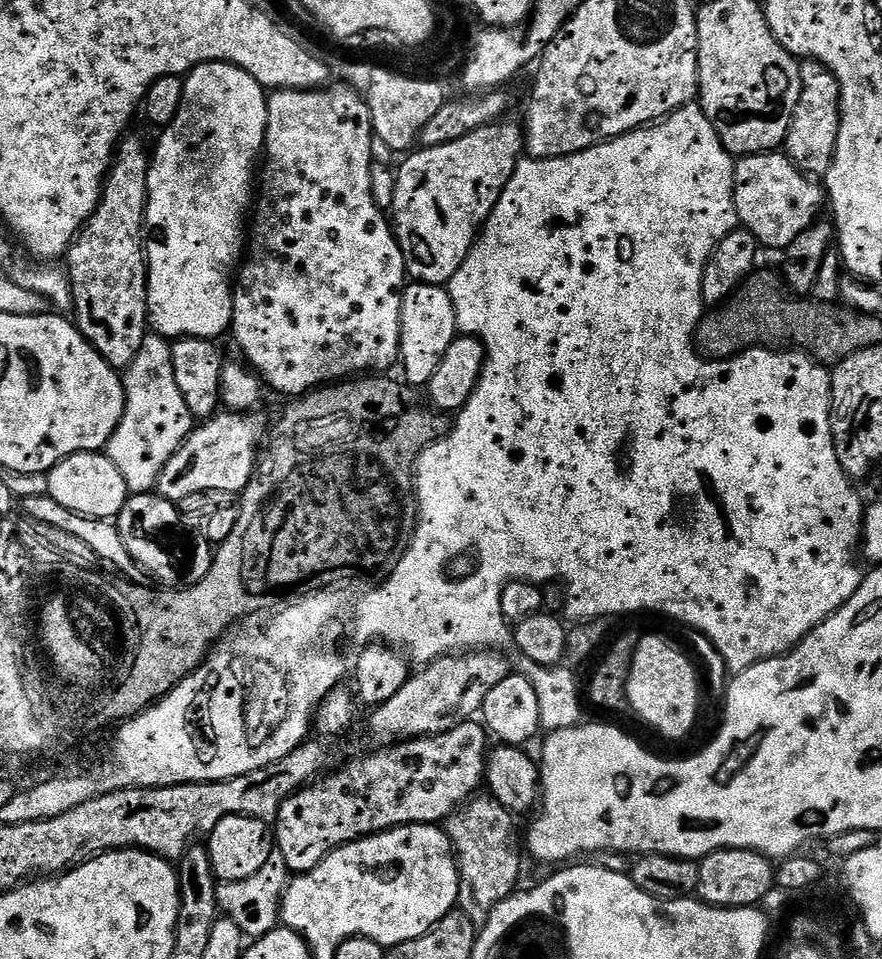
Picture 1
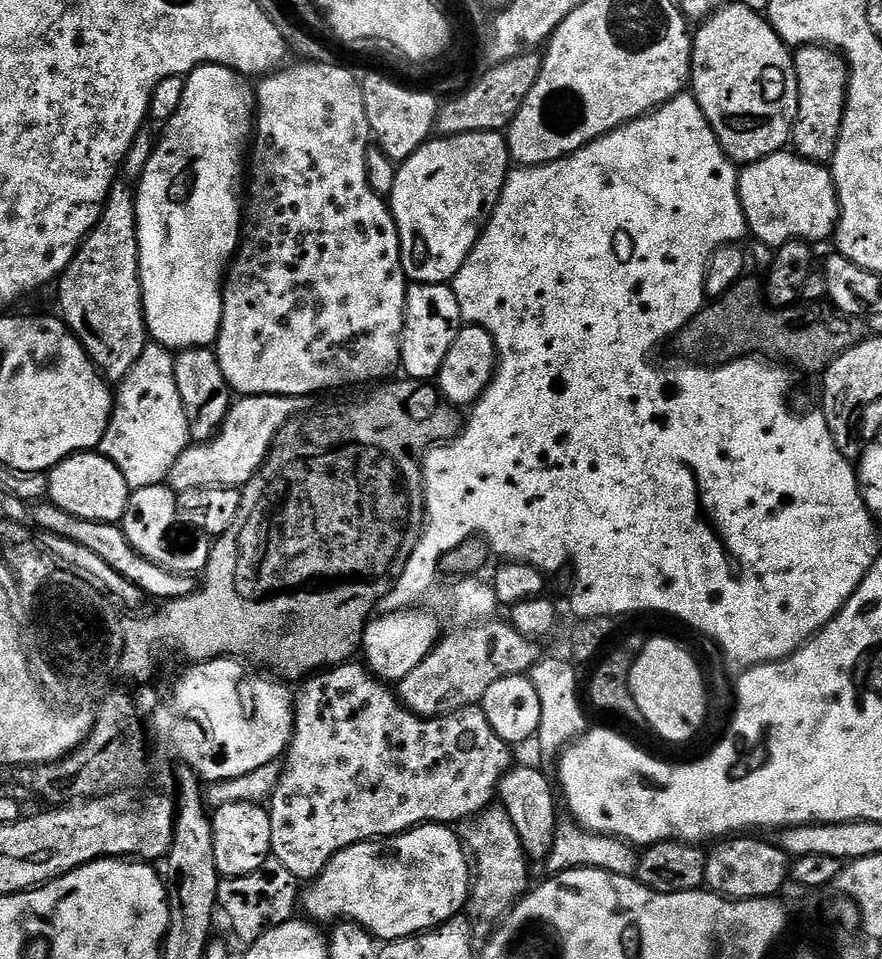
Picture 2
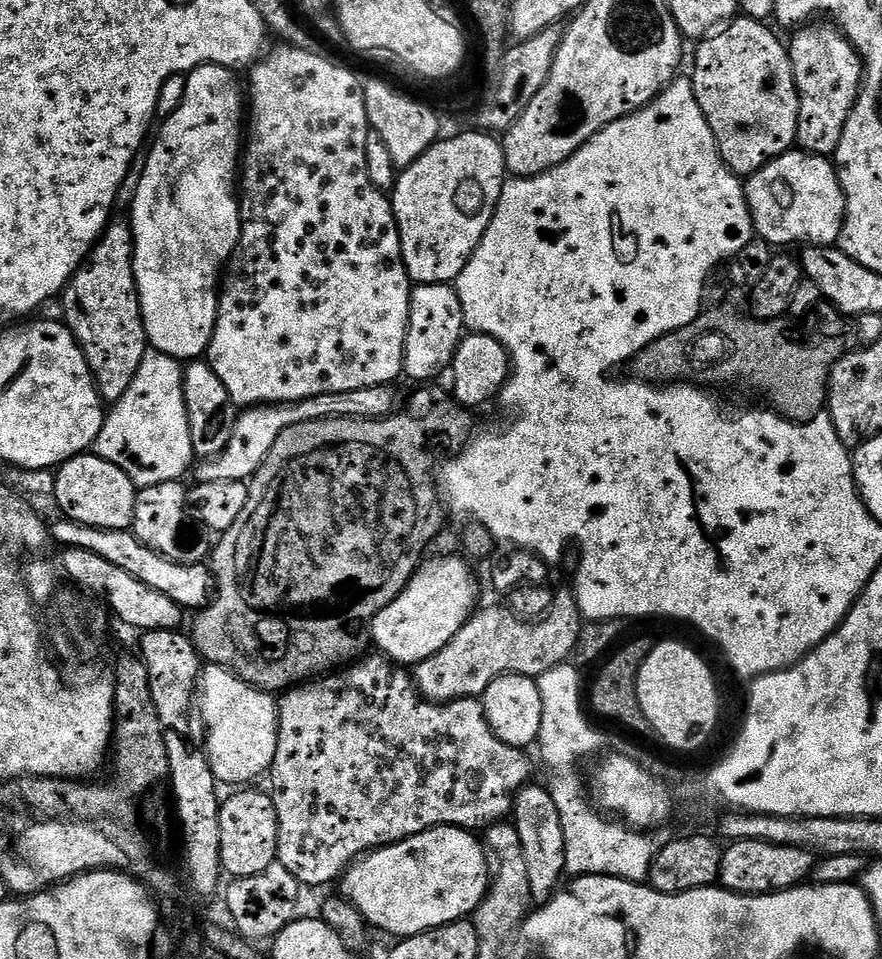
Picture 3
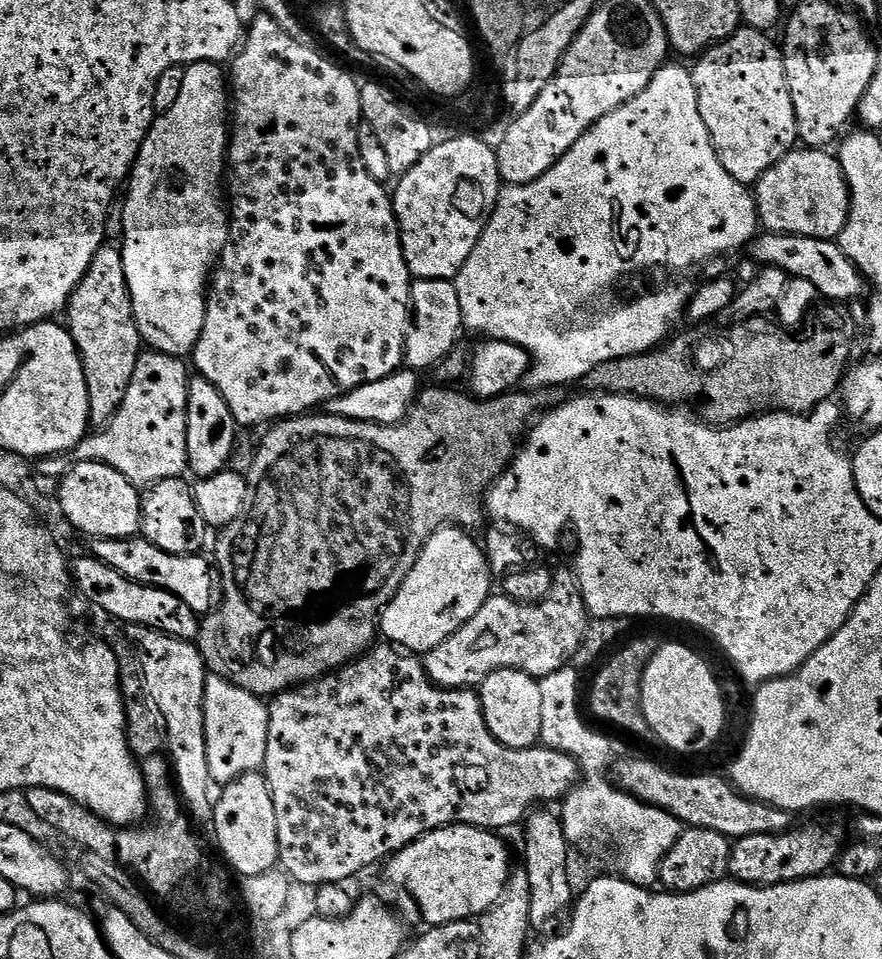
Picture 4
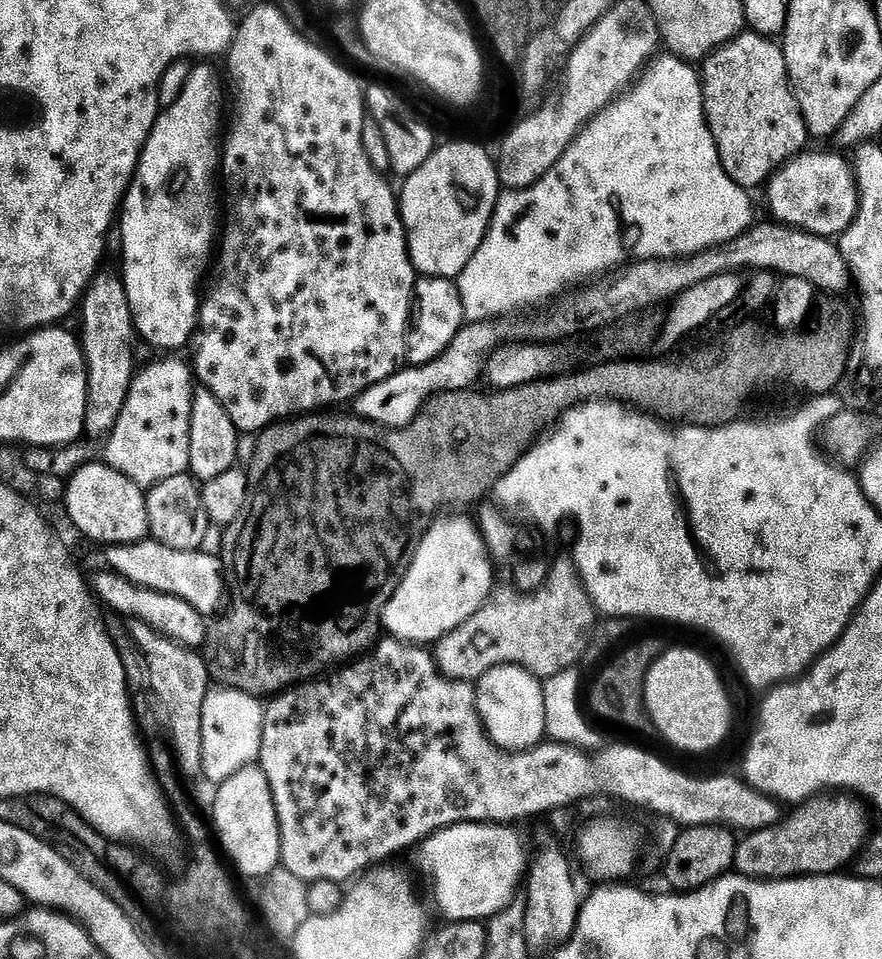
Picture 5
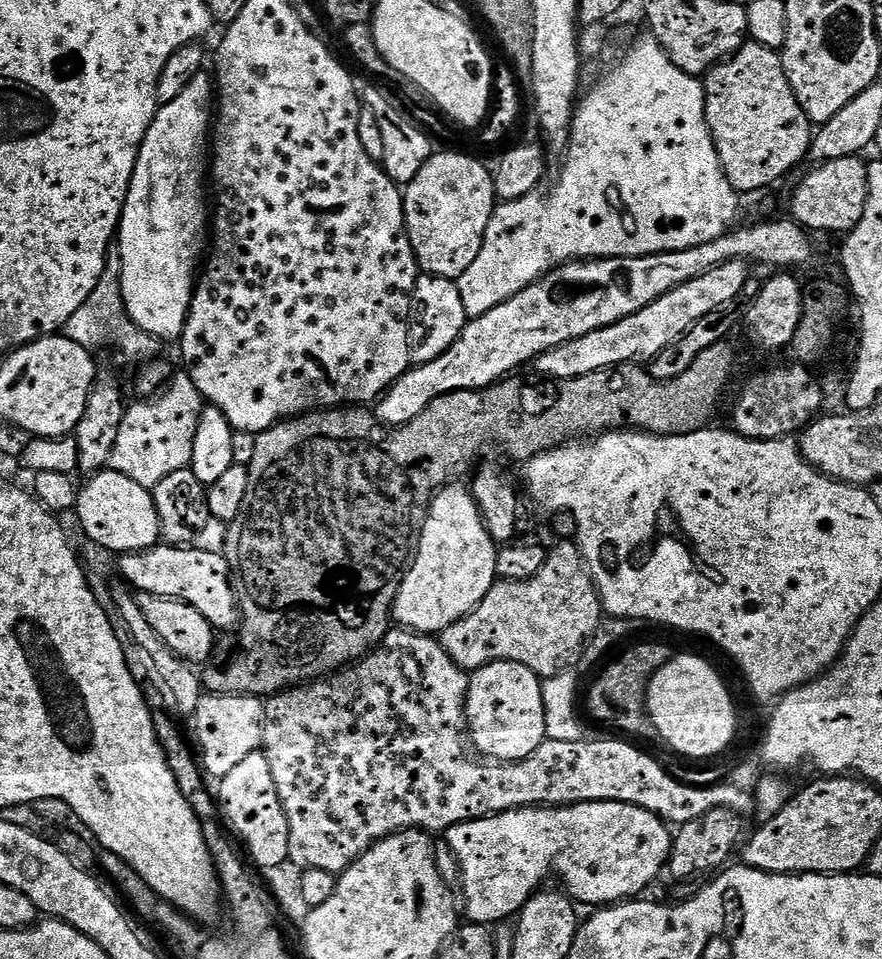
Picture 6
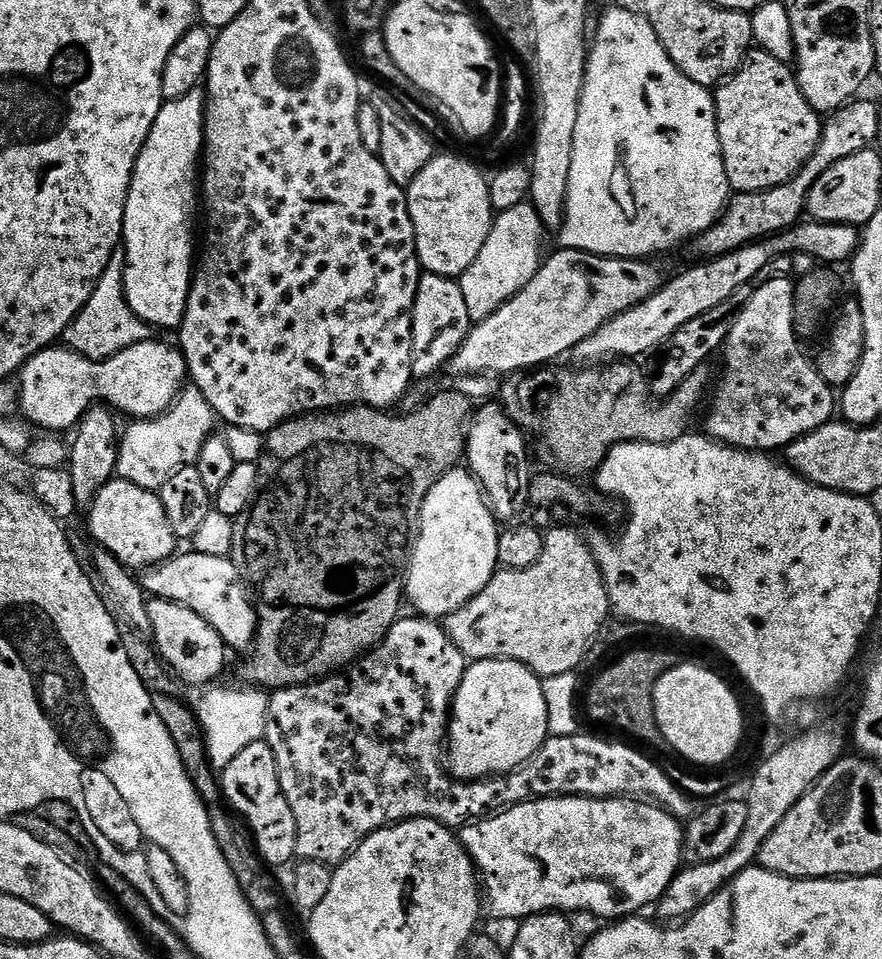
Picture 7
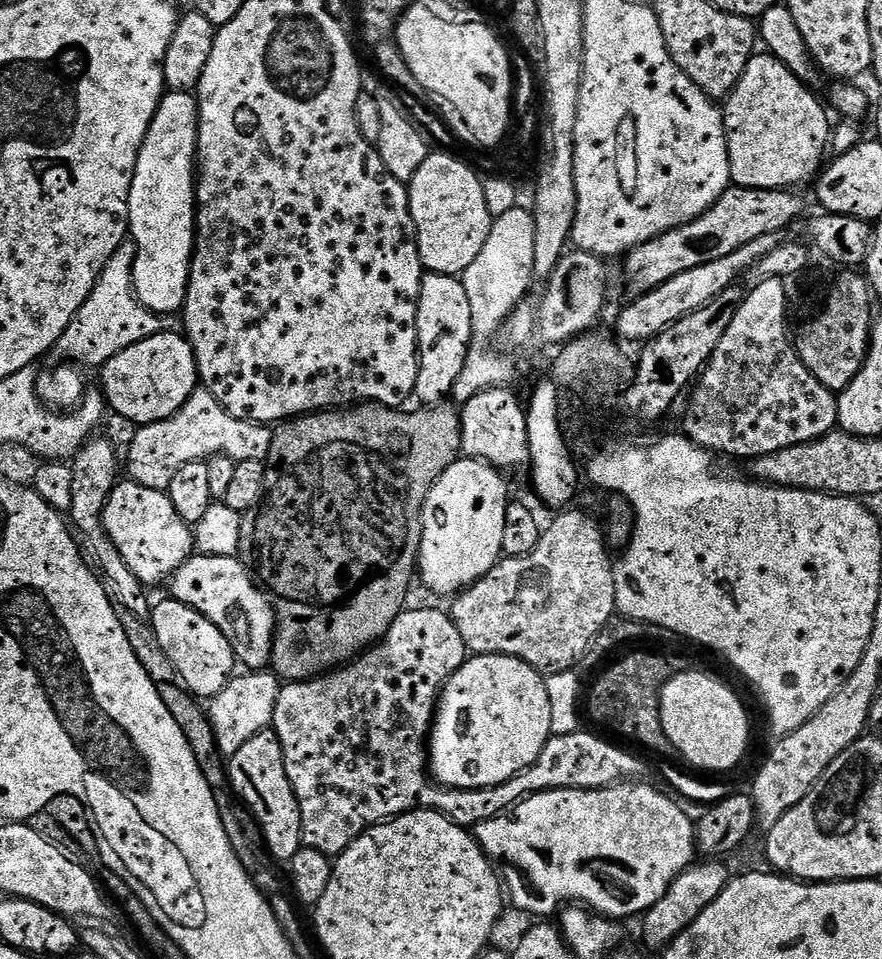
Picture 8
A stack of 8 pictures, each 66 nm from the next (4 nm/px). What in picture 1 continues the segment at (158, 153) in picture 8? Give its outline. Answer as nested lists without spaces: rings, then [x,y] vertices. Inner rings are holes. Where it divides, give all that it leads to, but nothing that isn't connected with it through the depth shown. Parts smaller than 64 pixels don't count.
[[[200,64],[187,73],[184,80],[182,106],[167,128],[159,133],[156,153],[152,152],[148,166],[148,203],[145,206],[146,259],[148,262],[148,323],[165,338],[197,336],[216,340],[227,333],[232,324],[232,289],[238,261],[246,248],[246,221],[250,216],[250,205],[254,200],[254,173],[264,150],[266,126],[268,125],[268,96],[266,89],[246,70],[233,64]]]

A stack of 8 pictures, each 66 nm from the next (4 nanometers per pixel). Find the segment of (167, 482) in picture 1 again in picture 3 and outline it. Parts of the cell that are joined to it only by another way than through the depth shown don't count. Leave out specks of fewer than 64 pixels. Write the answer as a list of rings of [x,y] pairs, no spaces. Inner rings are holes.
[[[391,387],[367,388],[366,390],[350,390],[334,394],[318,394],[314,398],[299,400],[296,404],[262,404],[248,406],[244,412],[232,421],[232,433],[226,446],[216,456],[208,460],[200,460],[195,465],[195,479],[201,484],[206,482],[251,481],[252,475],[266,462],[266,454],[274,442],[278,442],[278,434],[290,426],[298,426],[302,422],[329,420],[331,416],[350,416],[353,420],[379,420],[393,411]]]

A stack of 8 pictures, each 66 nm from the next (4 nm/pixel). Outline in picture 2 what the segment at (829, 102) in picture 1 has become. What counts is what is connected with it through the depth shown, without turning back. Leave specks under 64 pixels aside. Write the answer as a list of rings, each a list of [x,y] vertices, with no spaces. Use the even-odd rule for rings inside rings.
[[[800,46],[792,57],[798,78],[798,110],[792,126],[791,147],[797,156],[815,162],[831,161],[848,97],[848,69],[835,51],[819,46]]]

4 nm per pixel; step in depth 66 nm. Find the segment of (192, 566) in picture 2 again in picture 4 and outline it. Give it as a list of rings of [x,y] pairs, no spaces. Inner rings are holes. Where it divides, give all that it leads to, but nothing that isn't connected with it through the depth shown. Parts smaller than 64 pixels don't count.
[[[177,478],[175,480],[163,480],[151,485],[143,493],[140,505],[140,515],[142,517],[142,536],[154,546],[166,550],[166,554],[171,556],[194,556],[201,551],[204,539],[210,535],[208,524],[202,518],[202,514],[196,505],[196,494],[193,485],[187,484],[187,479]]]

